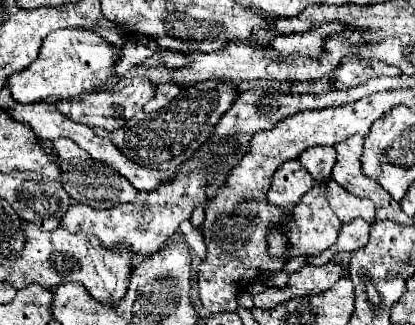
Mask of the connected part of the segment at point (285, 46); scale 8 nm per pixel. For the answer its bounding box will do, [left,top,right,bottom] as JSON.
[269,23,339,59]

